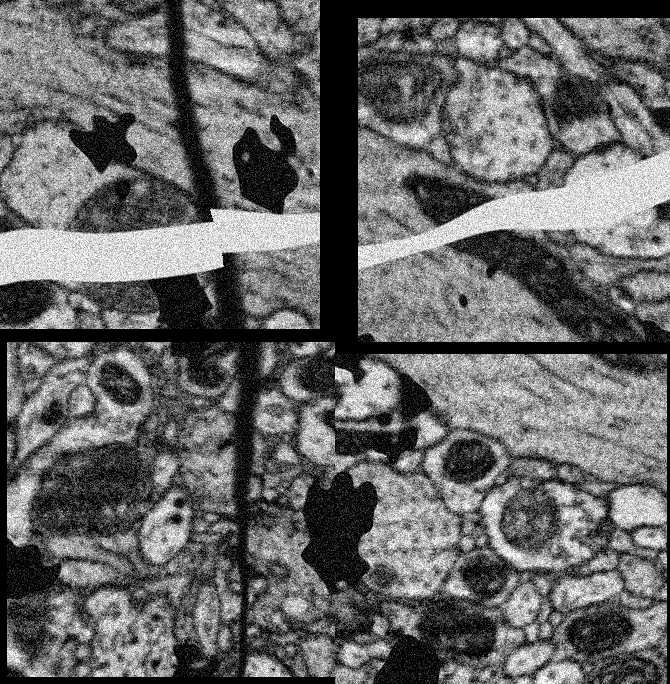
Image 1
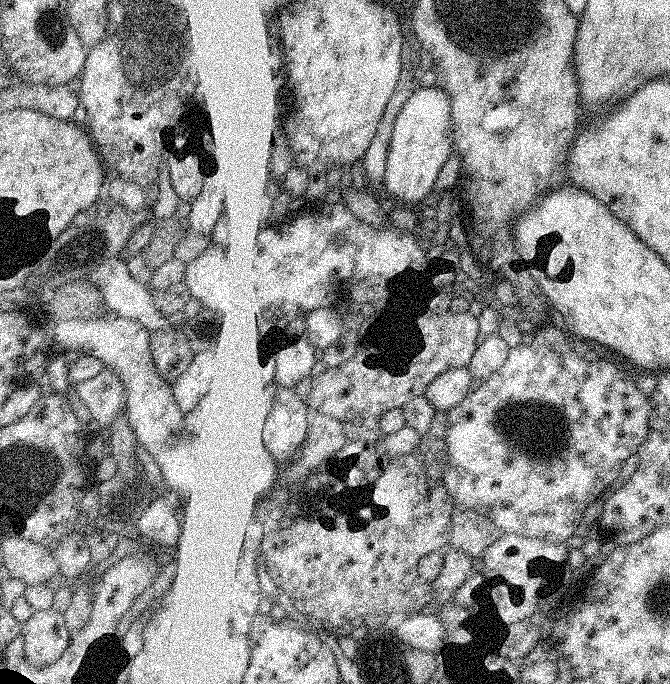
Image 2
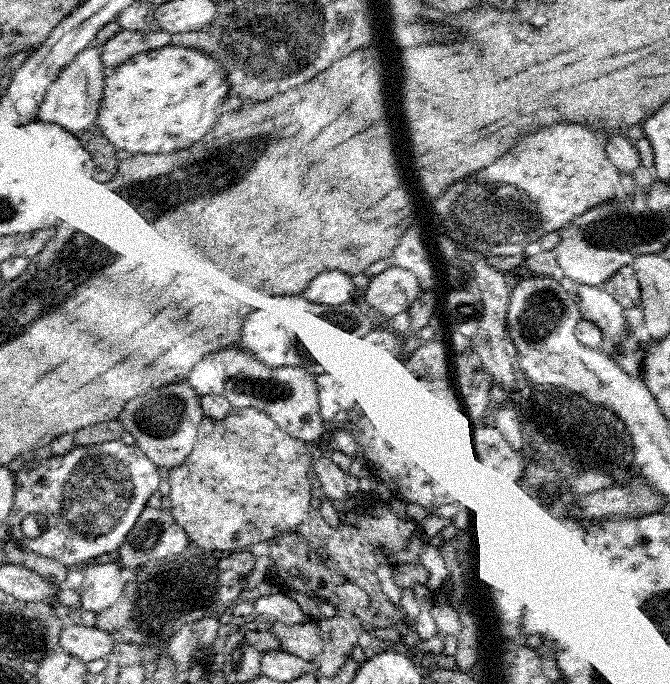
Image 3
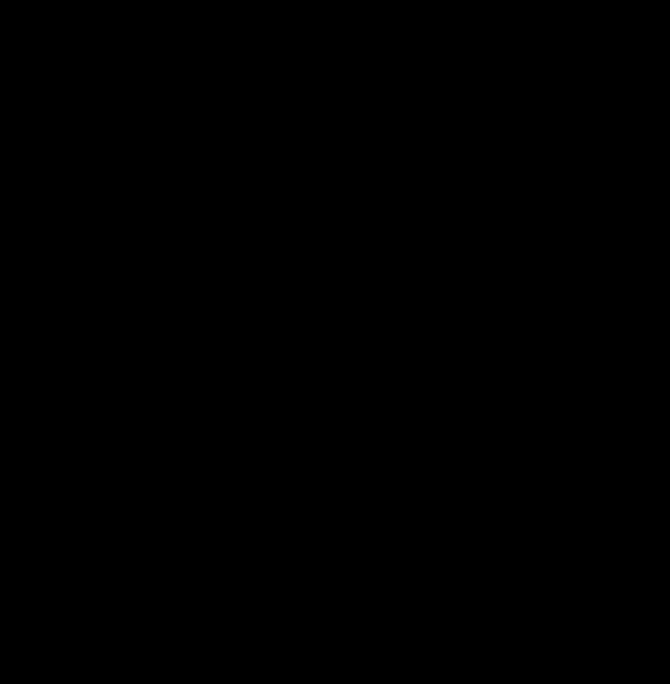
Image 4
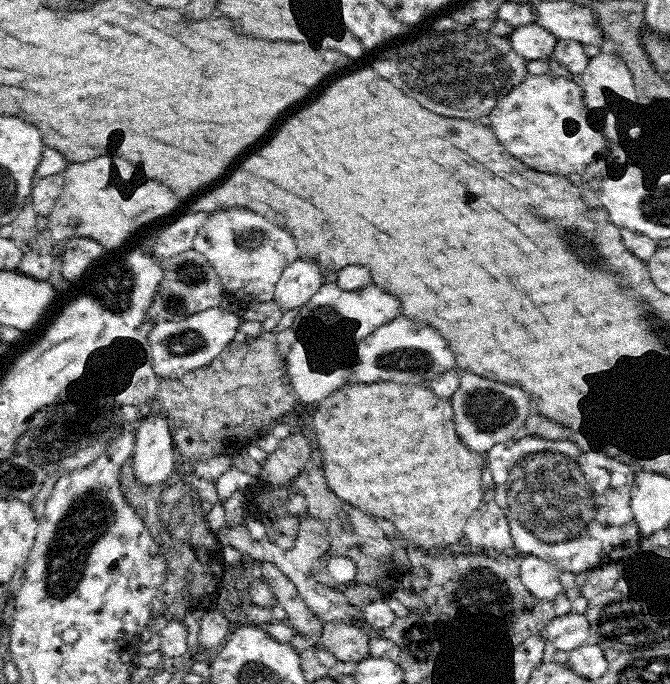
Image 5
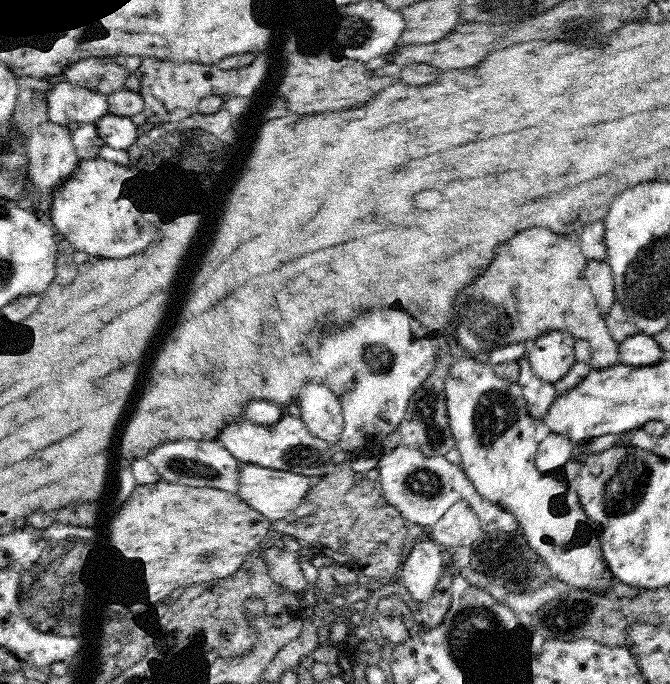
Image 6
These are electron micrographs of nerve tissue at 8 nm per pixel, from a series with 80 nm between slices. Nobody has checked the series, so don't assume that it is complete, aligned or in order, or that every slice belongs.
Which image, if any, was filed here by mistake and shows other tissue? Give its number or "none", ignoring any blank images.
2

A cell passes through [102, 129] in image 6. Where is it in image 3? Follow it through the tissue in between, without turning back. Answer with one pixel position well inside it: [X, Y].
[188, 13]

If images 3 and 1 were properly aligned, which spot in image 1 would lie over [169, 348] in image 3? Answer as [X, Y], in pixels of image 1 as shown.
[463, 393]

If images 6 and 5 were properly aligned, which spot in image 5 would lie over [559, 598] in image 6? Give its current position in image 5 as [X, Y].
[14, 457]

